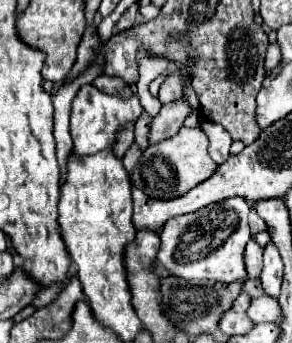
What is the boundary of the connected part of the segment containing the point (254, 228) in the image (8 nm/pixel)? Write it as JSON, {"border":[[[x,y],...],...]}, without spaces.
{"border":[[[251,209],[248,219],[249,227],[251,227],[251,235],[257,235],[257,233],[261,233],[261,231],[265,231],[265,229],[267,229],[265,221],[257,215],[257,211],[255,211],[255,209]]]}

